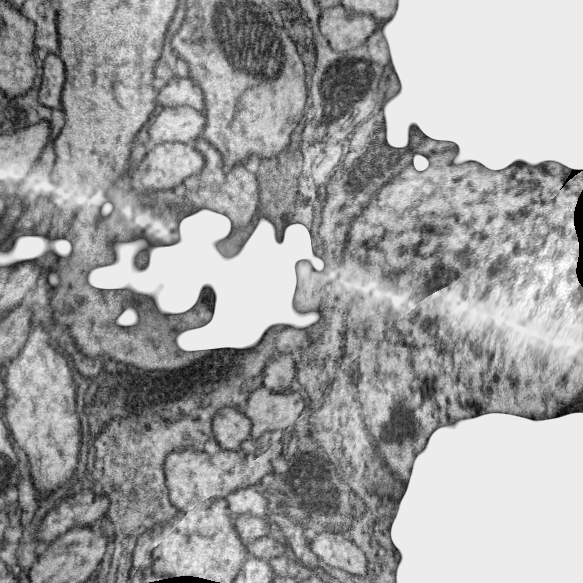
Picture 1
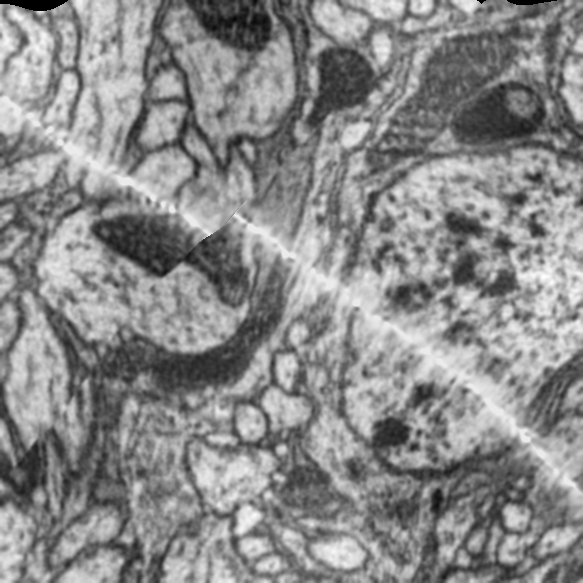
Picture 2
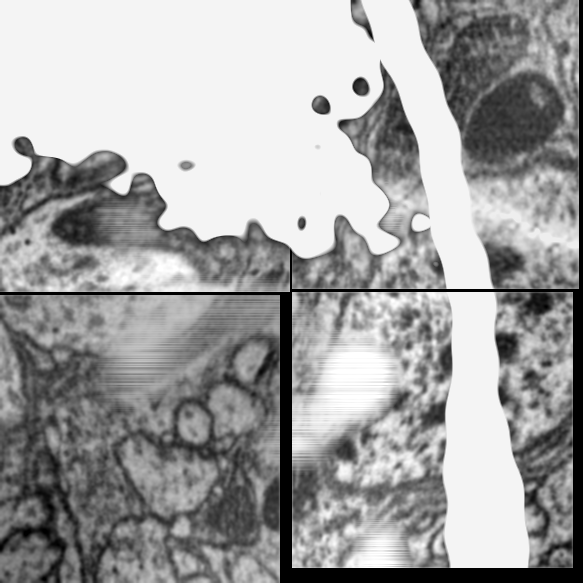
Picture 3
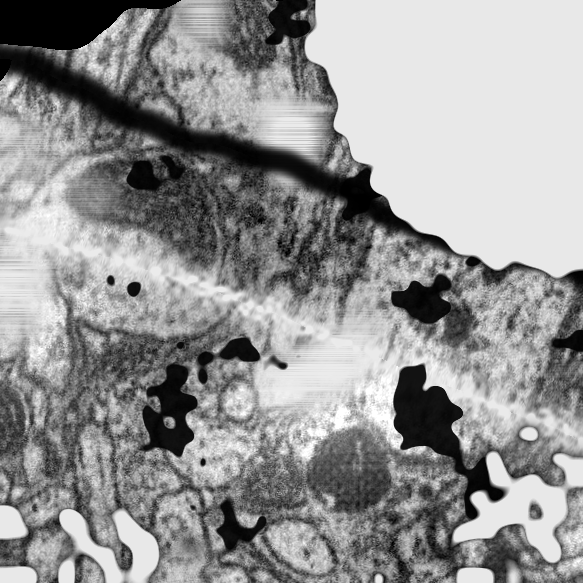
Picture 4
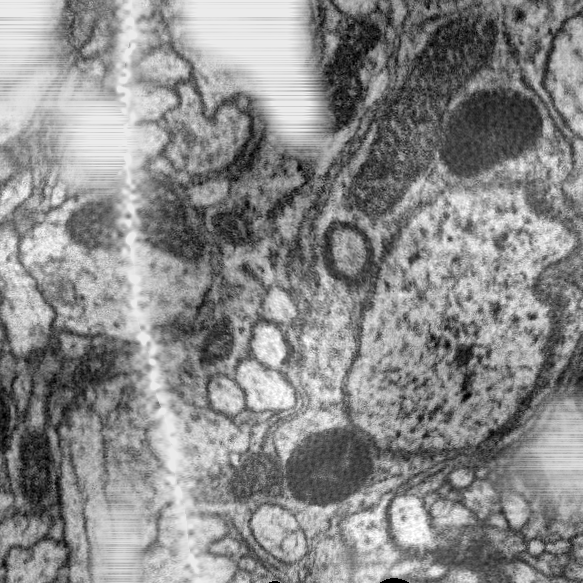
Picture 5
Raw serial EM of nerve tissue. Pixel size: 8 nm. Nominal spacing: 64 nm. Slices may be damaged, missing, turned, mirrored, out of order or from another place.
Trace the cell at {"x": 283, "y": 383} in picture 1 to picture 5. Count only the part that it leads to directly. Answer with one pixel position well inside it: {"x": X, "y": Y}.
{"x": 270, "y": 341}

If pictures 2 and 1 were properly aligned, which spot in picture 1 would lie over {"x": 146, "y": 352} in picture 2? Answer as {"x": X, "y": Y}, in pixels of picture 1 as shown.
{"x": 123, "y": 374}

